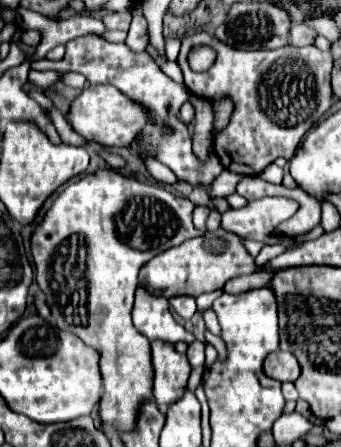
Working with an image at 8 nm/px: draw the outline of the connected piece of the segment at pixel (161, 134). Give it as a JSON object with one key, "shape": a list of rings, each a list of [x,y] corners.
{"shape":[[[95,34],[79,36],[67,42],[67,54],[63,60],[50,61],[46,58],[34,61],[31,65],[34,70],[61,70],[61,72],[79,72],[91,84],[111,84],[119,92],[123,92],[135,104],[141,104],[151,116],[151,128],[141,132],[137,140],[131,142],[135,152],[143,152],[159,160],[161,164],[169,166],[179,180],[189,182],[191,186],[203,184],[211,186],[213,180],[223,172],[221,162],[217,156],[211,154],[211,162],[201,164],[195,154],[191,152],[191,138],[187,126],[179,120],[179,110],[187,102],[187,88],[183,84],[175,84],[169,76],[165,76],[157,62],[147,52],[131,52],[125,44],[111,44]]]}

